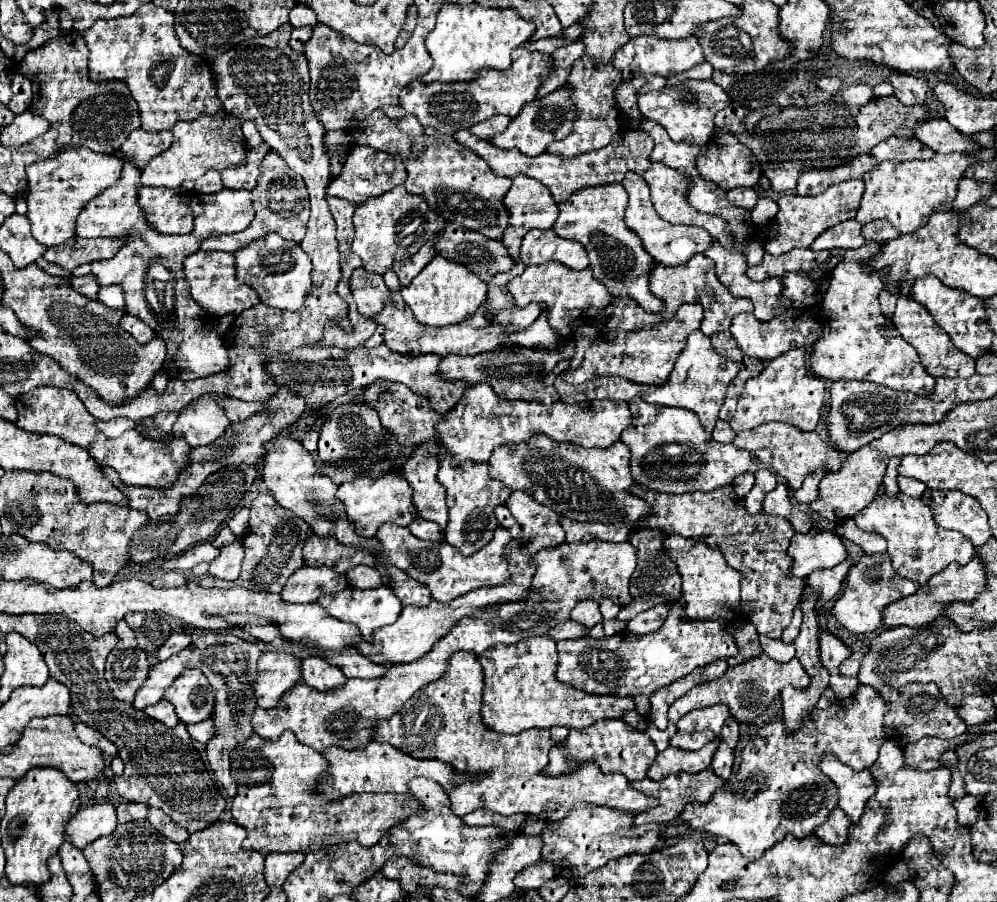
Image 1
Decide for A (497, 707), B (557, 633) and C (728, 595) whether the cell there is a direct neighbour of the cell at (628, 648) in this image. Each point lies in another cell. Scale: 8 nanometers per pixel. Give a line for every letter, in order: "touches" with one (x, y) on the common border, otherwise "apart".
A: touches (586, 690)
B: touches (572, 639)
C: touches (710, 619)

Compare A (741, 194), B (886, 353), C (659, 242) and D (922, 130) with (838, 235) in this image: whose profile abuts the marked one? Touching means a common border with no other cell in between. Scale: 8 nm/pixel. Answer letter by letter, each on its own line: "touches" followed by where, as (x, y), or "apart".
A: apart
B: touches (856, 248)
C: apart
D: apart

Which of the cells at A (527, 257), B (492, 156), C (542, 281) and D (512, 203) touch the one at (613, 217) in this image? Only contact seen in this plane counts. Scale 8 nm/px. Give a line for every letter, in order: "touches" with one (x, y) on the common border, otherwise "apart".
A: touches (574, 240)
B: touches (589, 186)
C: touches (601, 282)
D: touches (557, 216)

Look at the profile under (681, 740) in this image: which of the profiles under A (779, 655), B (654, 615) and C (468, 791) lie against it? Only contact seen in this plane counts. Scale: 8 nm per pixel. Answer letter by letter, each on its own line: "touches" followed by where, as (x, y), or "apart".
A: apart
B: apart
C: apart

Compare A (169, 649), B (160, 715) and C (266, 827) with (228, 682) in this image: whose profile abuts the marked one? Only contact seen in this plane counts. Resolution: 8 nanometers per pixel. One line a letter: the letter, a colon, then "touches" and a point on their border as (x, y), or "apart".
A: touches (178, 652)
B: touches (153, 703)
C: touches (230, 764)

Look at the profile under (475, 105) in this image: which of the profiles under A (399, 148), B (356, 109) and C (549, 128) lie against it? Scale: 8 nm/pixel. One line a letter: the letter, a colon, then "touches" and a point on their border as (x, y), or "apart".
A: touches (428, 127)
B: touches (401, 91)
C: touches (522, 106)

